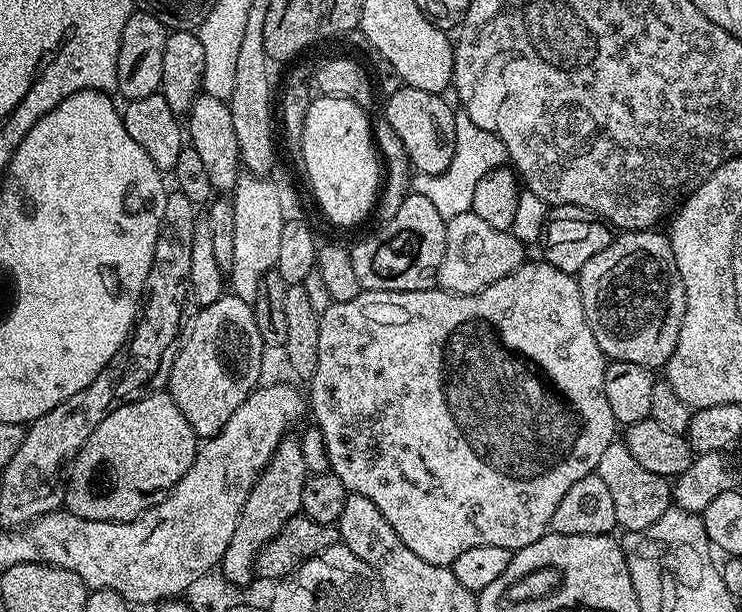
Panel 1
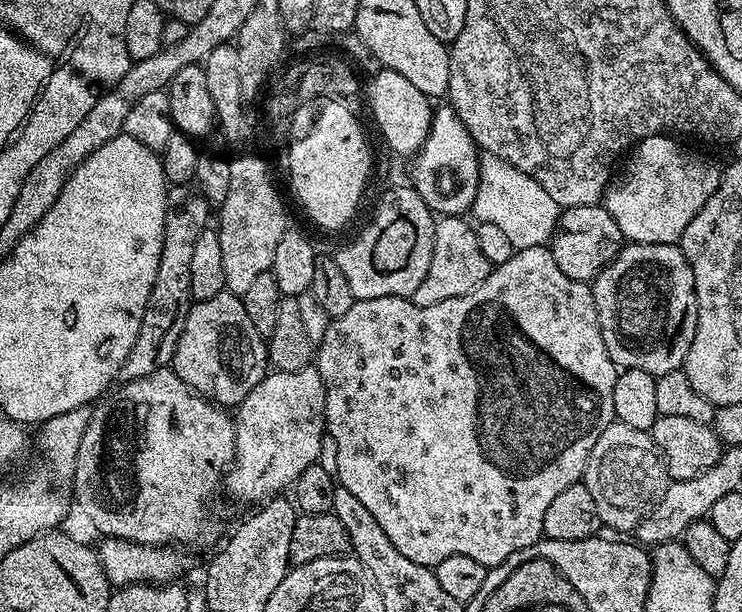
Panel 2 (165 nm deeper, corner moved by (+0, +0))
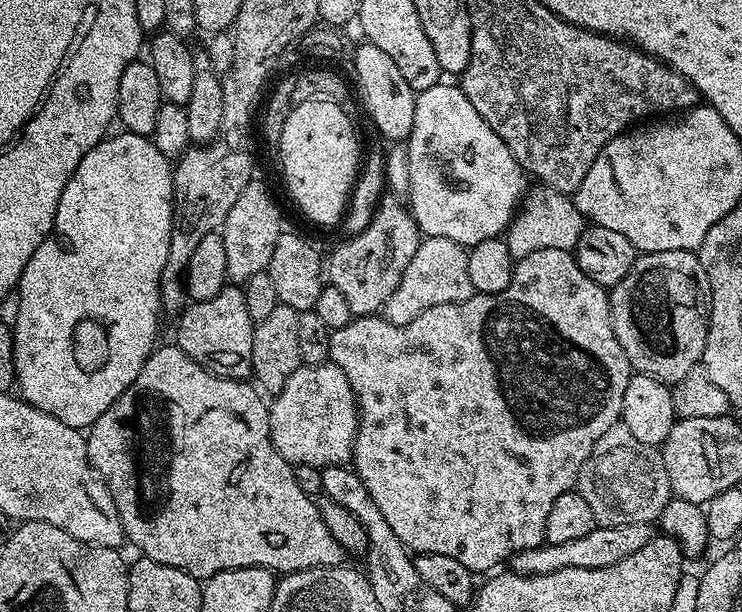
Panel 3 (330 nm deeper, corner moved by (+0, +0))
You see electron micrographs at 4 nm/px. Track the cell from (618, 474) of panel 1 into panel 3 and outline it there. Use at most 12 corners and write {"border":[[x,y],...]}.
{"border":[[623,422],[576,479],[601,528],[651,525],[673,497],[660,448]]}

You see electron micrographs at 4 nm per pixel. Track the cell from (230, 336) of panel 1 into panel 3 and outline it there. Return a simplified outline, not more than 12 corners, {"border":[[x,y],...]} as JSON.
{"border":[[236,286],[189,303],[175,343],[215,376],[252,376],[252,329]]}

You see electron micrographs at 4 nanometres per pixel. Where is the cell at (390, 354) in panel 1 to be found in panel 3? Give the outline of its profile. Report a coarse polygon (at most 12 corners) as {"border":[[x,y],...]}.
{"border":[[567,248],[331,329],[405,548],[545,543],[634,374]]}

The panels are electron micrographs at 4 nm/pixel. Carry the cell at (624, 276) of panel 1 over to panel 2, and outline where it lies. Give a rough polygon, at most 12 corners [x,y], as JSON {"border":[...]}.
{"border":[[625,243],[591,281],[617,366],[684,367],[698,326],[676,244]]}

